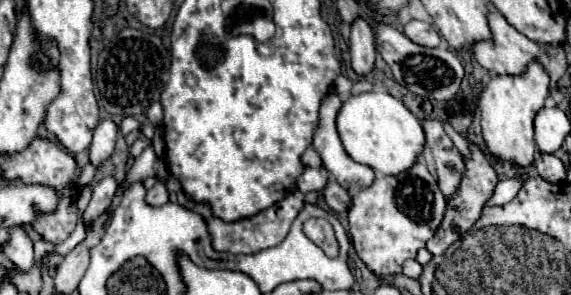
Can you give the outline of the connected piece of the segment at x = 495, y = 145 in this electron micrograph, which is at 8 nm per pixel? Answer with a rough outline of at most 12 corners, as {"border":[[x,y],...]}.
{"border":[[538,61],[480,93],[486,151],[534,165],[534,117],[548,97]]}

